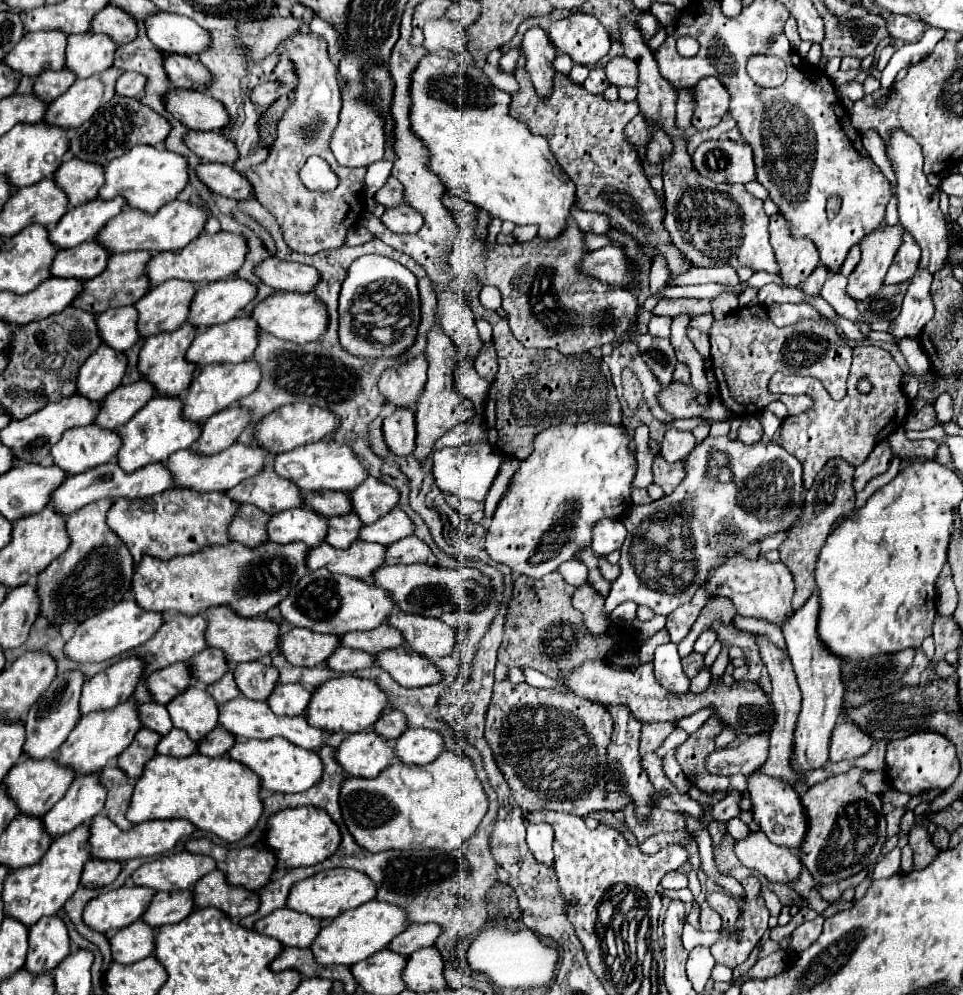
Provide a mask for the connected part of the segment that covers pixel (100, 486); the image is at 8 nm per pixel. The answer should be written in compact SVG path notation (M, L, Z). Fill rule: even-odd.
M107 462L101 466L95 466L91 470L85 470L83 474L75 474L71 478L65 480L65 484L61 484L53 494L51 500L55 504L55 510L63 516L73 514L75 510L101 500L101 498L145 498L145 496L153 496L159 494L163 490L171 488L171 470L167 470L165 462L155 462L155 466L143 466L143 470L135 470L135 474L123 474L123 470L119 470L119 466L115 466L115 462Z

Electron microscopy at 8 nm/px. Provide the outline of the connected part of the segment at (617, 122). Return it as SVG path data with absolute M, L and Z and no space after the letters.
M524 67L516 68L515 77L524 77L524 84L511 94L511 118L521 120L533 134L549 140L551 152L557 156L561 168L577 186L575 208L603 212L611 216L611 226L631 232L639 242L649 244L651 254L661 252L671 268L671 274L683 274L689 264L683 254L671 246L669 234L663 228L663 208L643 172L641 158L623 140L625 124L639 114L637 102L607 102L601 94L589 94L581 84L557 72L553 90L547 98L539 98Z

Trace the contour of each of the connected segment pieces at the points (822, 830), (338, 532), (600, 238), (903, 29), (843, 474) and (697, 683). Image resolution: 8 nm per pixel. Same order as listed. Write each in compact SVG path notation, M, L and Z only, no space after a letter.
M853 766L845 774L817 782L801 798L809 818L809 832L801 846L801 862L819 884L849 878L875 864L885 844L885 814L881 798L863 788L861 776L863 770Z
M355 512L329 518L329 532L325 542L335 548L347 548L351 546L351 542L359 538L361 528L363 528L363 522L359 522L359 516Z
M585 234L585 242L589 248L599 250L599 248L609 244L609 236L607 234Z
M891 14L891 18L887 20L887 28L893 38L913 42L923 36L923 32L927 30L927 24L923 20L911 20L909 16L903 16L903 14Z
M831 458L831 462L827 462L827 466L823 466L823 470L815 476L815 482L805 496L805 512L801 522L791 530L791 534L779 546L781 560L787 564L787 568L793 572L795 578L795 596L793 596L795 610L801 608L805 600L815 592L815 564L831 526L839 516L855 508L853 474L855 466L843 462L843 458Z
M703 668L692 680L690 692L694 694L704 692L711 683L711 673L707 668Z

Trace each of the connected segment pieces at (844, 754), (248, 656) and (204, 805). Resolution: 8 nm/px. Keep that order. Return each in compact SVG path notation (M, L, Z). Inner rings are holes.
M841 722L835 726L833 736L831 736L831 746L829 746L829 760L847 760L855 762L859 756L867 754L871 750L873 742L869 734L863 734L859 726L851 726L849 722Z
M219 606L219 608L209 608L203 614L209 620L209 628L207 628L207 642L213 648L221 648L227 656L229 664L239 664L239 662L253 662L263 658L265 654L271 654L277 650L279 646L279 634L281 628L277 622L269 620L269 618L243 618L239 616L235 610L231 610L229 606Z
M157 754L147 762L143 778L135 784L127 818L133 824L155 818L187 818L201 830L213 832L227 842L237 842L257 826L263 814L259 790L259 778L233 758L207 758L205 754L177 758Z

